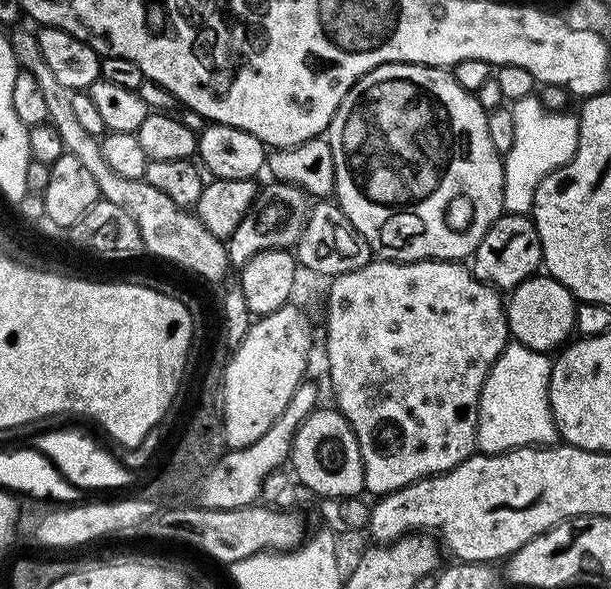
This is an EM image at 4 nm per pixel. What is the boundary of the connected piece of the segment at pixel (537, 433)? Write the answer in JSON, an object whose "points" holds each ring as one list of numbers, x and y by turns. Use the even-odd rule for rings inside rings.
{"points":[[517,343,507,344,506,350,496,359,488,379,482,384,482,394,478,400,476,445,483,454,508,453,511,449,549,447,555,444,558,428,554,426,548,399,551,364,551,358,545,353,529,350]]}

